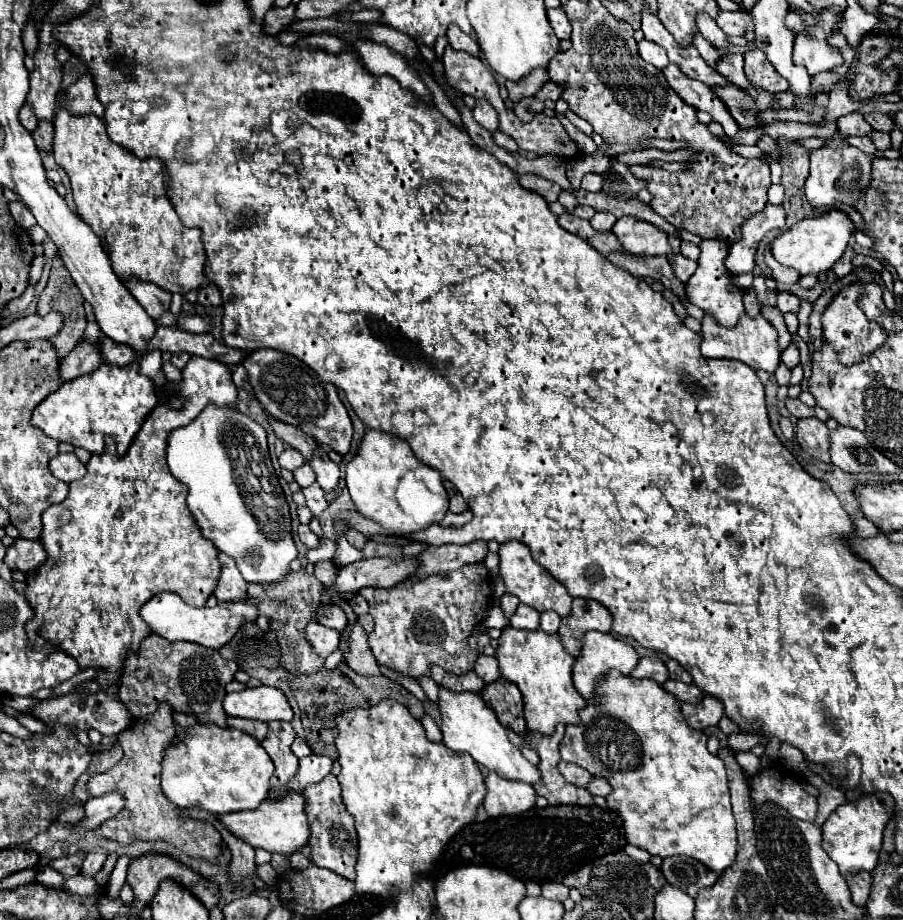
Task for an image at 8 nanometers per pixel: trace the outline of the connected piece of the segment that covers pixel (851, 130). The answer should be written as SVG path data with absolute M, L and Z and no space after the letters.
M857 111L857 113L849 113L845 117L841 117L837 121L837 129L845 135L869 135L873 129L871 125L863 119L863 115Z

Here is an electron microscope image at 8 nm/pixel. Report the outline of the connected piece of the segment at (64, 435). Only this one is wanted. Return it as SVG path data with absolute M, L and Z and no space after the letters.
M99 365L89 375L81 375L75 381L63 383L55 393L45 397L33 411L33 425L43 429L47 437L83 447L89 453L103 453L103 437L111 435L117 445L117 453L125 455L135 433L141 429L145 417L157 407L159 397L151 379L145 379L135 365L113 367Z

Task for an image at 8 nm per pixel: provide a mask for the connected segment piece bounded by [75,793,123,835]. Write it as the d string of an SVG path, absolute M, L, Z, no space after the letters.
M109 793L103 797L93 797L85 803L85 815L87 819L83 819L81 823L75 825L75 831L79 835L83 835L89 829L99 827L103 821L115 817L119 811L123 809L123 797L119 793Z

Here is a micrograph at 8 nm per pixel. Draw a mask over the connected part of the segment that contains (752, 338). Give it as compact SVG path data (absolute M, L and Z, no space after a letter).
M709 313L703 317L703 343L701 343L701 353L703 357L709 359L737 359L745 365L749 365L751 369L763 369L767 373L773 373L779 365L779 345L777 345L777 331L775 327L763 317L749 317L747 313L743 313L737 321L737 325L733 329L721 327L715 323L715 317L711 317Z

